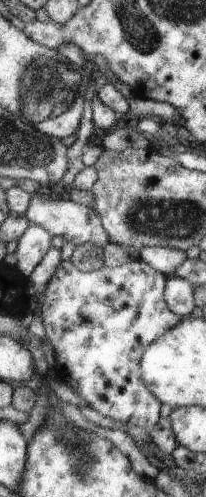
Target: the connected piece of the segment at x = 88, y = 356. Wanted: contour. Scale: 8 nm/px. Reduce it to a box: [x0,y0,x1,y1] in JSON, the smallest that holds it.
[39,259,185,431]

